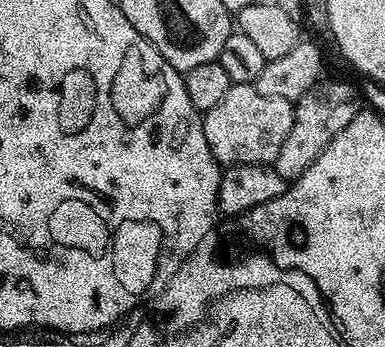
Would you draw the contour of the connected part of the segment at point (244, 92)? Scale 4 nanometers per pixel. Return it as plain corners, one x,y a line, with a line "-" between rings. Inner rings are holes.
231,84
217,106
212,106
202,118
204,138
217,158
219,165
268,164
273,165
288,130
292,130
294,106
284,98
268,98
260,94
253,84

